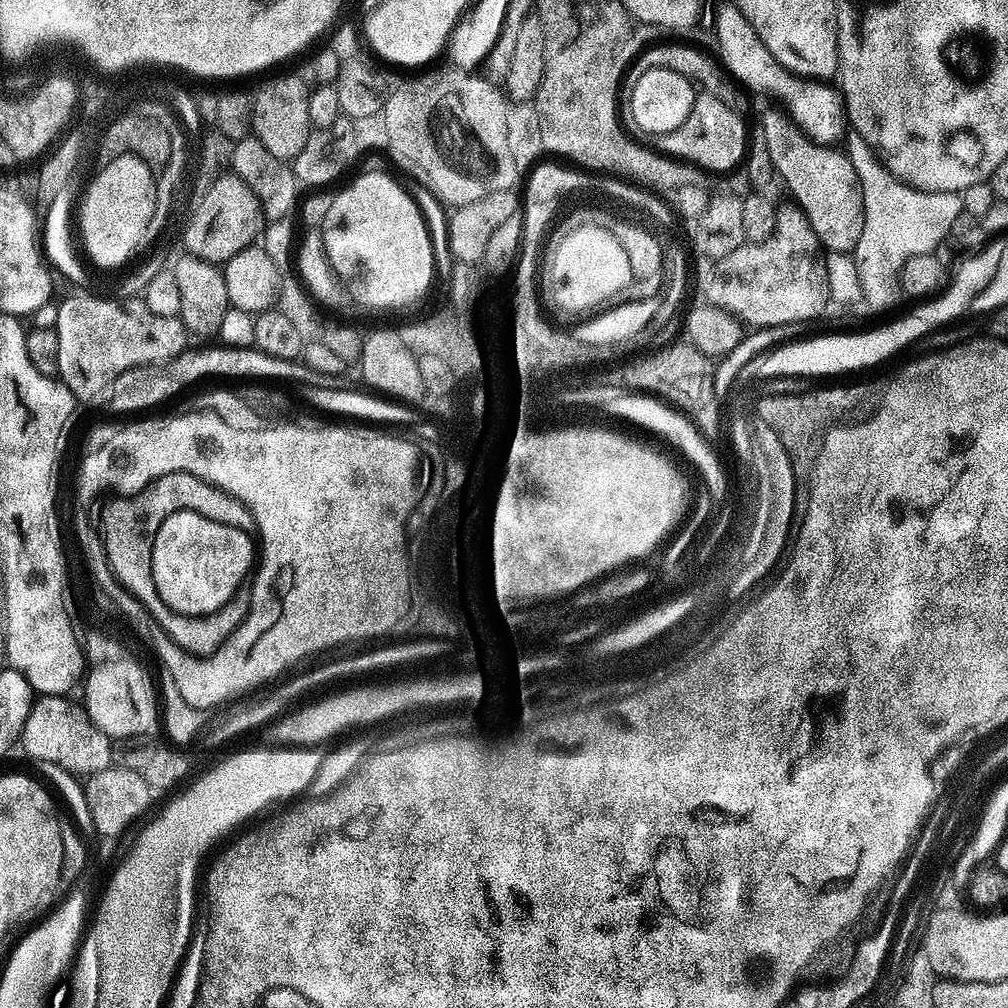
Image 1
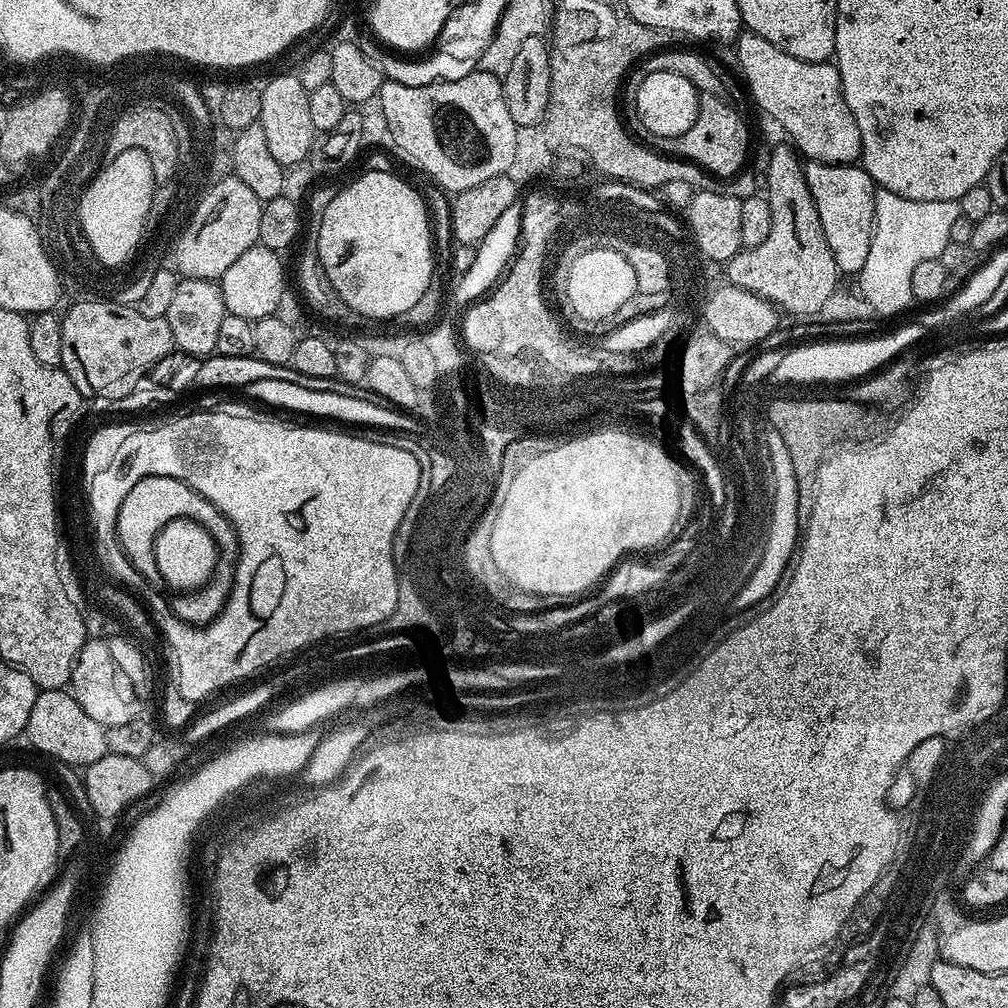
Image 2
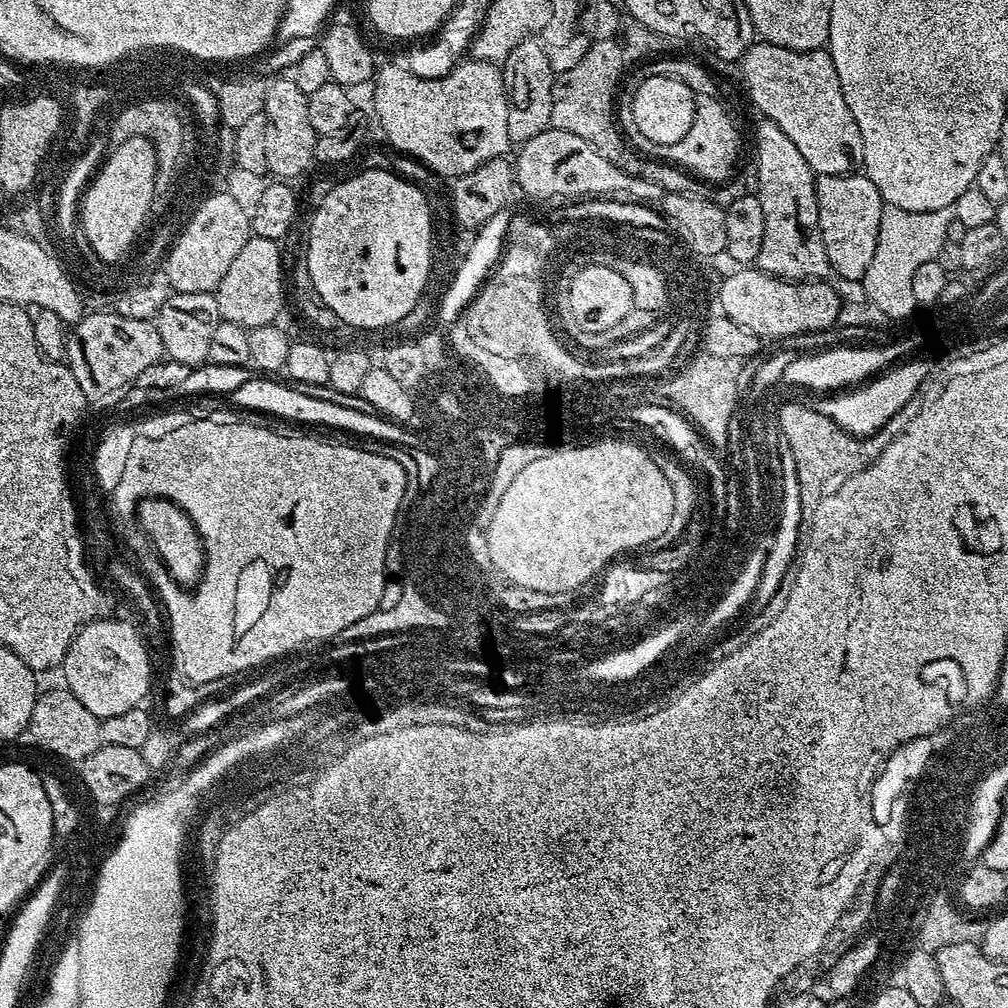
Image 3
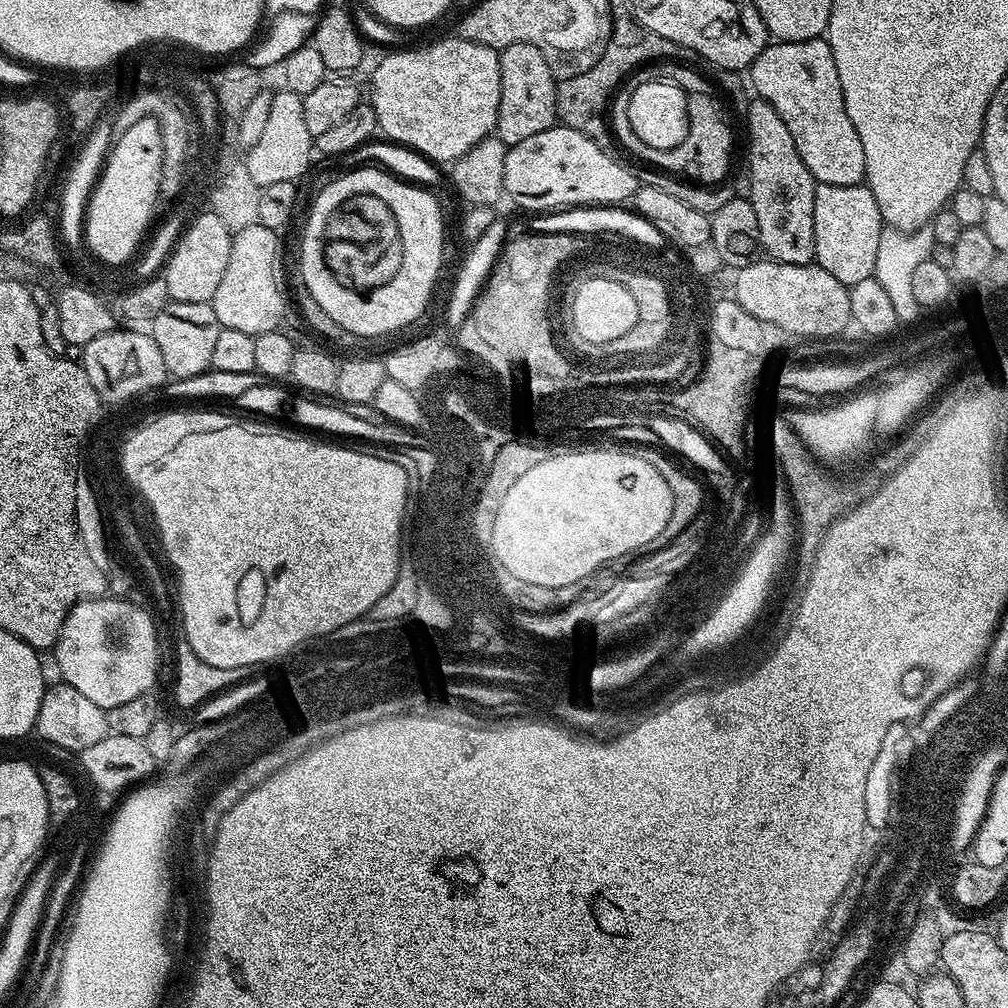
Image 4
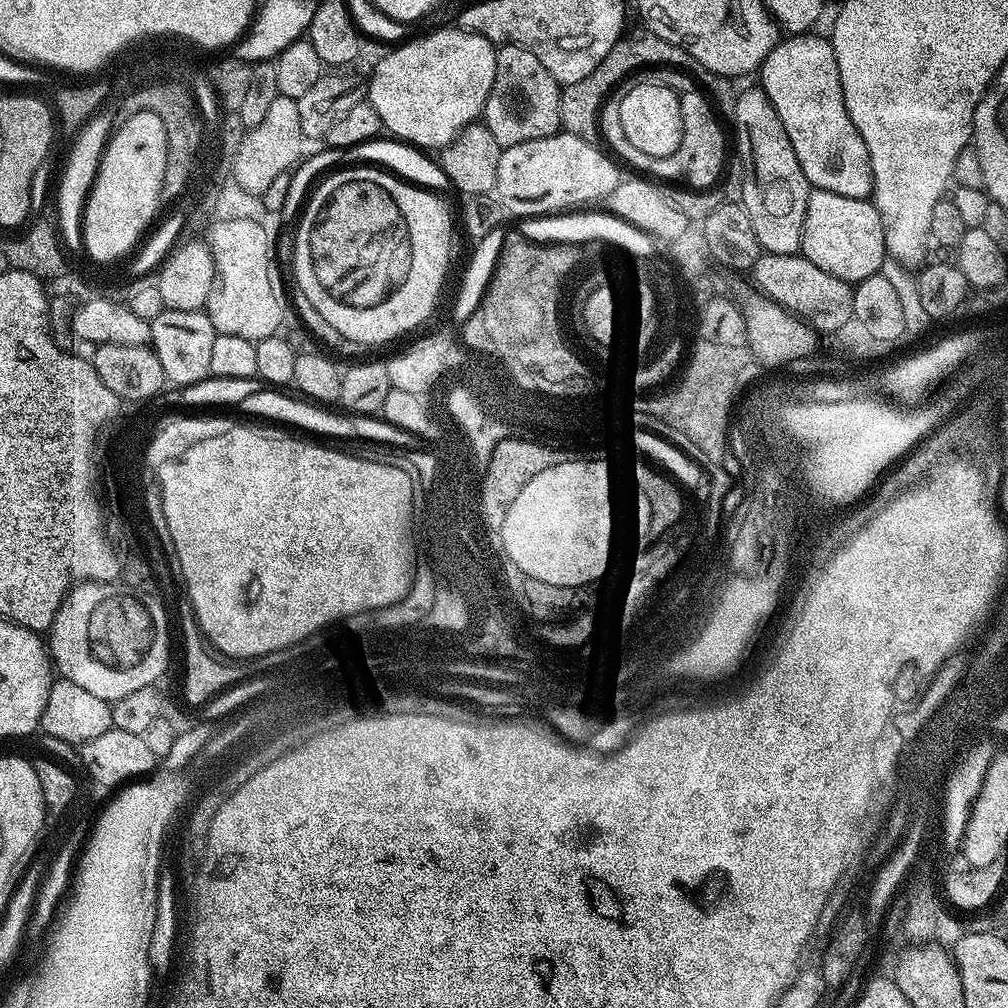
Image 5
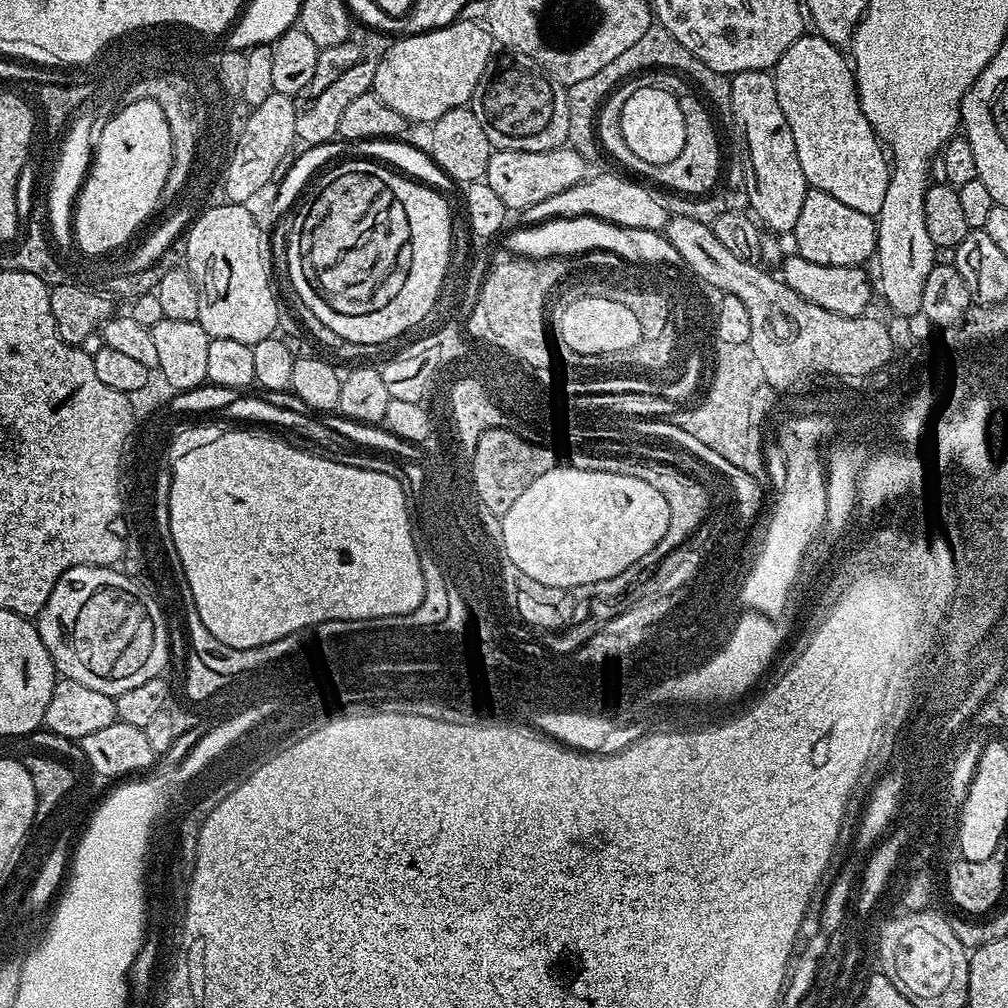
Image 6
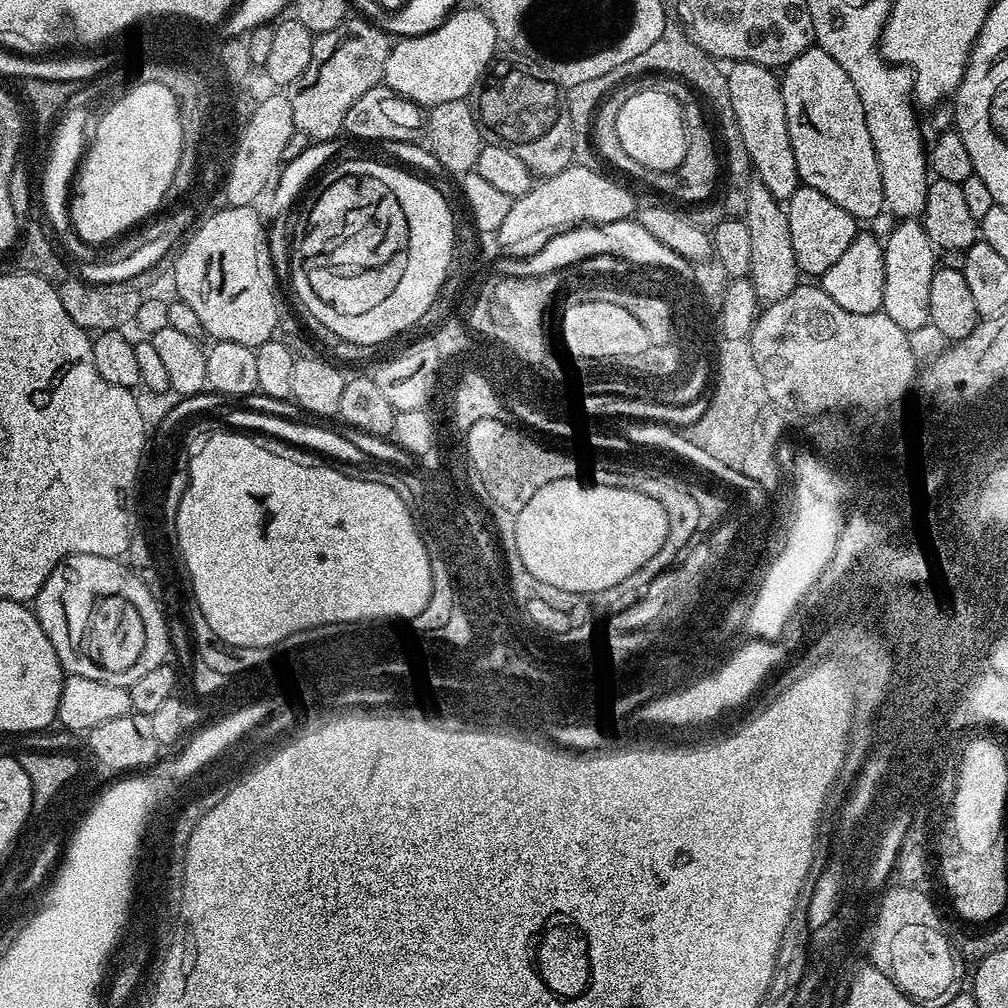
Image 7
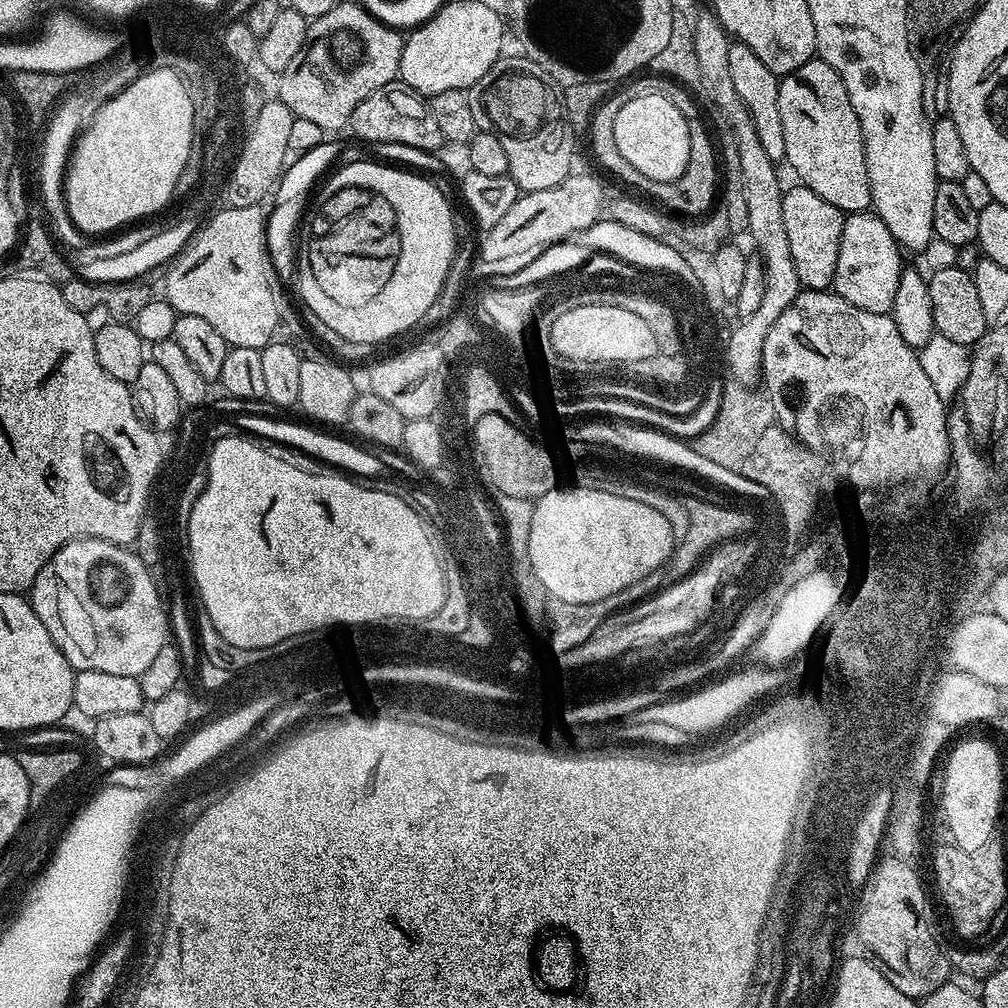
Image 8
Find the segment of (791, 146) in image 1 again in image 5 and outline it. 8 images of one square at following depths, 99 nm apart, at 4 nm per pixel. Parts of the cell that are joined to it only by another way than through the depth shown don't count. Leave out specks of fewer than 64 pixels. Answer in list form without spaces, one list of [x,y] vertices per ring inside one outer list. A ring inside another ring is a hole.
[[[812,188],[808,193],[806,222],[802,222],[799,255],[851,286],[879,273],[886,263],[886,253],[882,218],[875,203],[871,199],[842,198],[842,194]]]

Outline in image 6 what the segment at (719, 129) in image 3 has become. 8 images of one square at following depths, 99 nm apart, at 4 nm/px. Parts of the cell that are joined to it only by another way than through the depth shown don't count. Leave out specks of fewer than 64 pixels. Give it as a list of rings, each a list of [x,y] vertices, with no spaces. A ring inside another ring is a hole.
[[[689,90],[683,96],[682,103],[684,106],[684,121],[686,122],[686,146],[682,146],[682,154],[678,154],[678,158],[674,158],[674,162],[666,162],[665,164],[645,162],[643,158],[638,158],[638,154],[634,154],[634,150],[630,150],[630,146],[626,146],[626,138],[622,138],[622,132],[616,132],[616,104],[620,104],[620,100],[604,101],[600,109],[600,115],[596,118],[596,134],[599,147],[603,151],[605,148],[625,168],[621,168],[625,173],[636,178],[643,178],[645,181],[653,180],[653,182],[648,182],[653,185],[661,184],[662,187],[669,188],[667,190],[669,193],[683,194],[689,198],[700,198],[711,193],[708,191],[715,184],[717,187],[722,176],[720,136],[716,133],[718,124],[713,113],[706,107],[705,101],[695,91]]]

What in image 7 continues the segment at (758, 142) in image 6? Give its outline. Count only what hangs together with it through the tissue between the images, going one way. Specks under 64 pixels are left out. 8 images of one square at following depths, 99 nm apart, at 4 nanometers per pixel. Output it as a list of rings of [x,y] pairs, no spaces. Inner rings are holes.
[[[749,60],[729,63],[726,68],[726,75],[728,77],[728,89],[730,90],[730,103],[734,108],[738,129],[741,130],[742,139],[746,144],[751,171],[758,183],[766,186],[766,190],[770,190],[770,194],[776,200],[786,202],[792,197],[794,190],[801,187],[802,181],[794,162],[794,146],[790,146],[790,130],[786,126],[786,102],[782,102],[780,76],[773,69]]]

